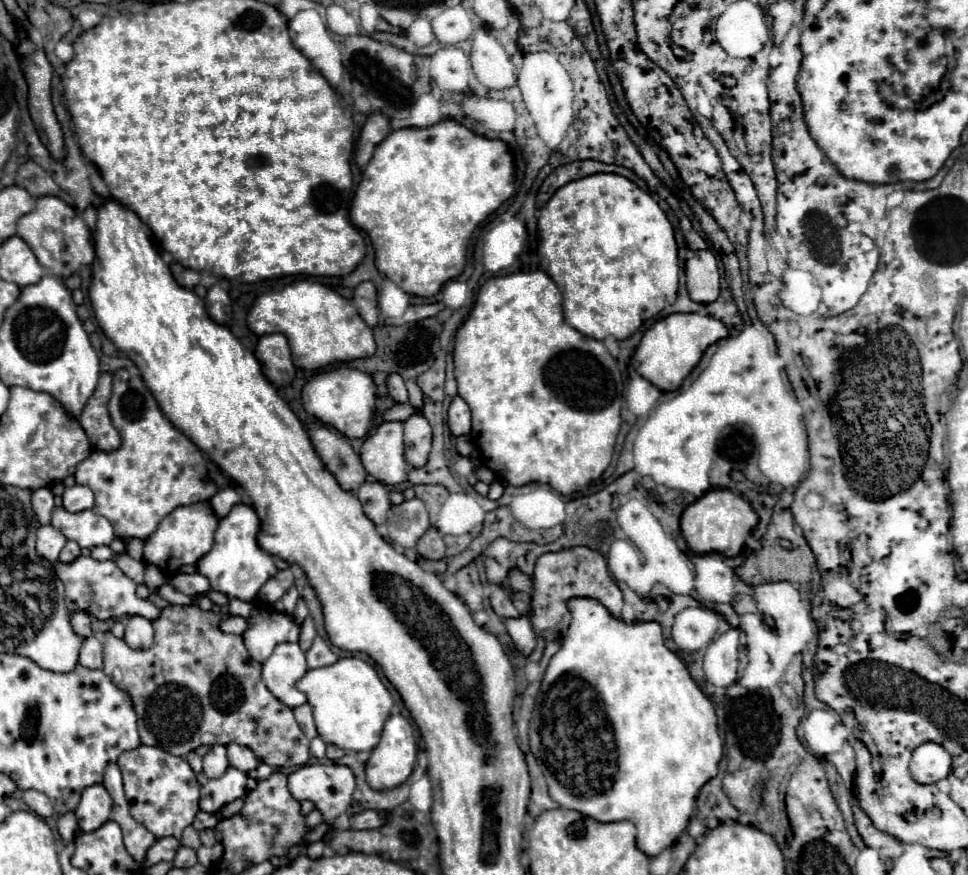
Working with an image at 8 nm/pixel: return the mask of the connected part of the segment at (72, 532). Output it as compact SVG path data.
M62 505L54 507L52 525L56 525L56 529L60 529L66 539L74 539L76 543L80 543L82 549L110 545L116 537L110 521L96 515L92 509L70 513Z

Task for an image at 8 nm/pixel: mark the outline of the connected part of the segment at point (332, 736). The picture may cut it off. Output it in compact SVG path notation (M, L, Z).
M344 657L334 665L310 669L296 687L306 693L308 703L314 709L318 735L326 743L348 751L372 751L378 745L384 721L390 715L394 701L370 663L358 657Z

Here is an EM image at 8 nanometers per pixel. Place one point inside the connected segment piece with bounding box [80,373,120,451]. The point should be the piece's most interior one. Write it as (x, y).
(94, 418)

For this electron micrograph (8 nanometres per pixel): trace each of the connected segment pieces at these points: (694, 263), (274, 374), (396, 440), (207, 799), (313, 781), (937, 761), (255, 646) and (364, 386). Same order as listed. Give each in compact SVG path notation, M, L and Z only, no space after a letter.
M696 251L686 261L688 295L696 303L712 303L720 295L720 273L712 251Z
M272 333L272 335L260 337L254 355L260 361L264 375L274 385L284 387L294 381L296 369L294 369L292 357L290 357L288 339L282 333Z
M384 421L370 433L362 447L360 459L364 469L384 485L398 485L406 481L408 465L404 461L404 443L402 443L402 423Z
M230 767L222 777L210 779L206 785L202 785L202 797L200 797L200 809L216 813L220 807L240 799L246 795L246 773Z
M316 763L316 765L302 765L298 767L294 773L290 773L288 777L288 789L290 793L298 799L310 799L314 803L316 809L322 811L324 821L334 825L336 819L348 809L350 801L352 801L352 793L354 793L354 773L350 771L350 767L346 765L338 765L338 763Z
M922 743L914 749L910 773L916 783L938 783L952 771L950 753L938 743Z
M254 607L248 623L250 627L242 637L250 657L258 663L264 663L278 643L297 642L299 639L300 626L292 617L278 613L272 607Z
M336 369L312 377L302 389L302 405L308 415L332 425L348 439L366 437L372 427L372 415L376 405L376 385L370 375L356 369Z

